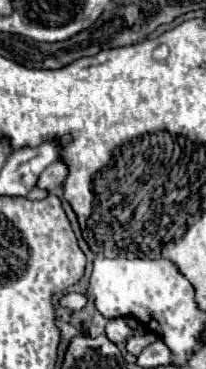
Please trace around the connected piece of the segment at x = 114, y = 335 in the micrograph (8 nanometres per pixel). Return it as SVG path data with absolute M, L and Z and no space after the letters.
M122 317L109 320L105 328L106 336L115 344L127 340L130 336L139 336L144 330L132 329L125 323Z

